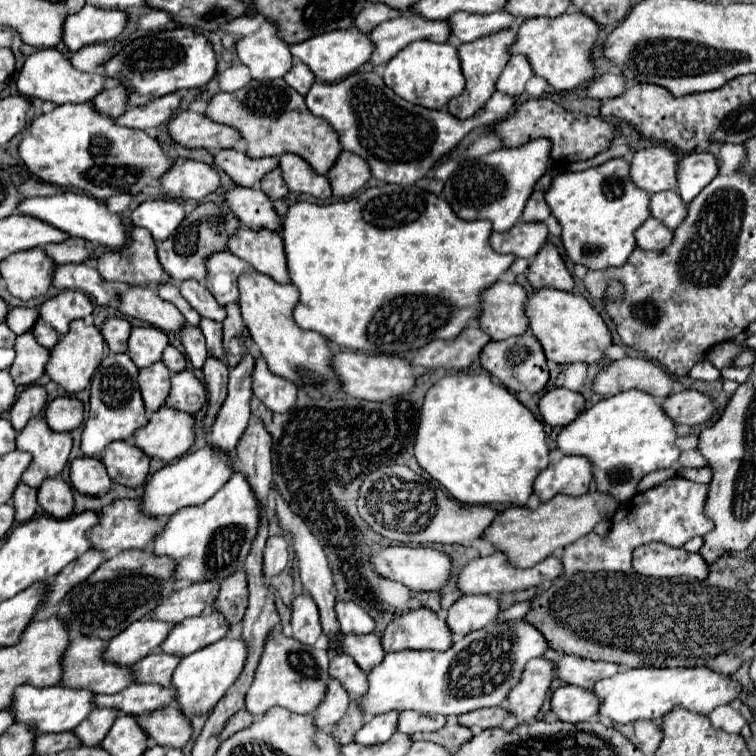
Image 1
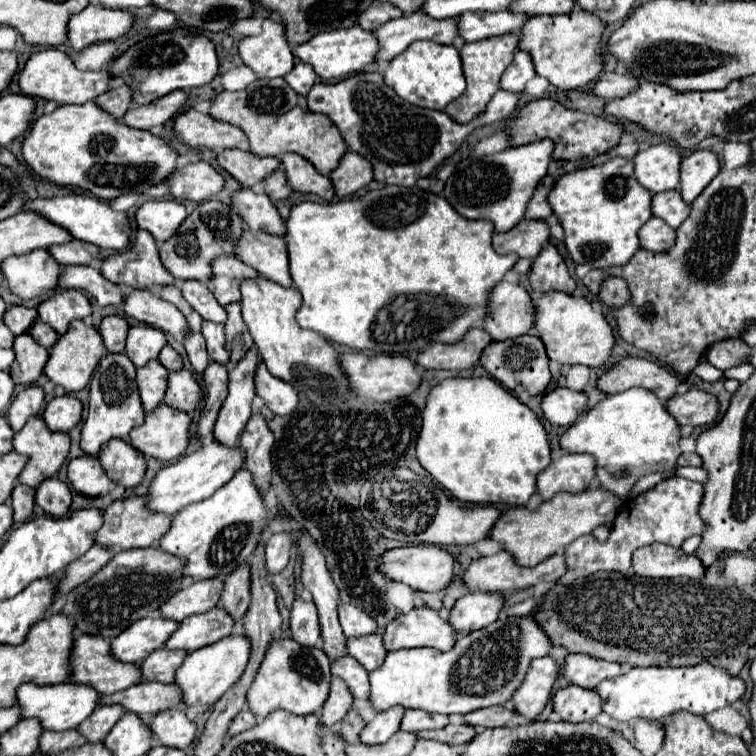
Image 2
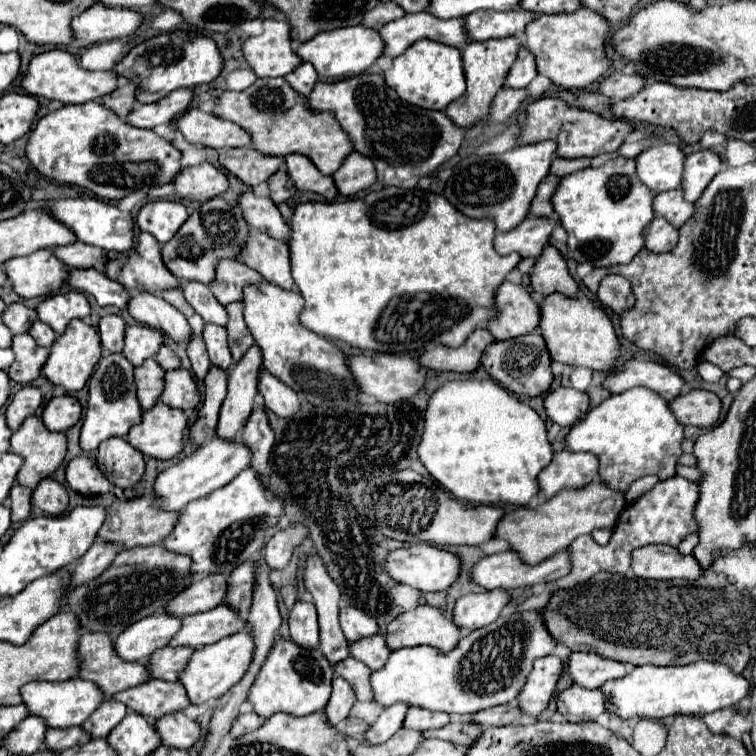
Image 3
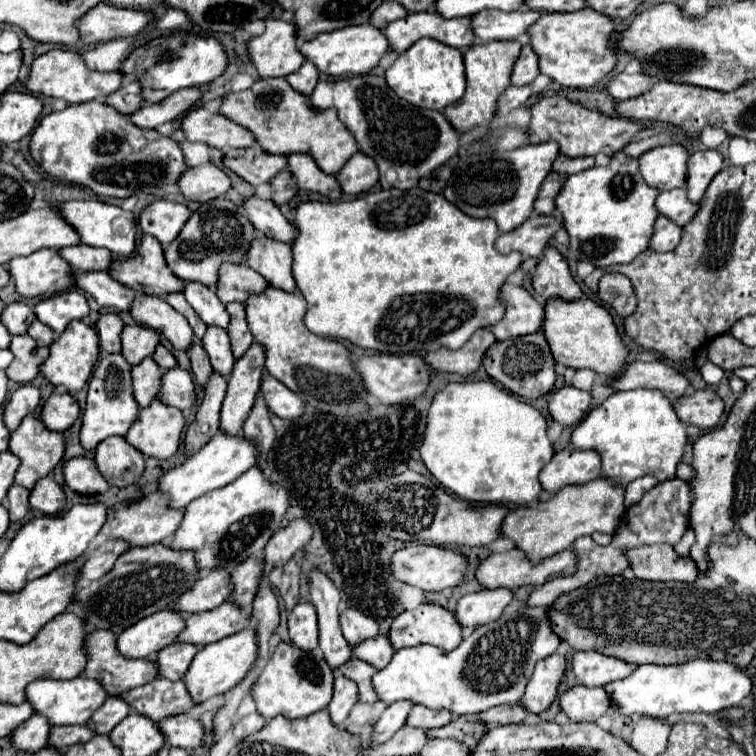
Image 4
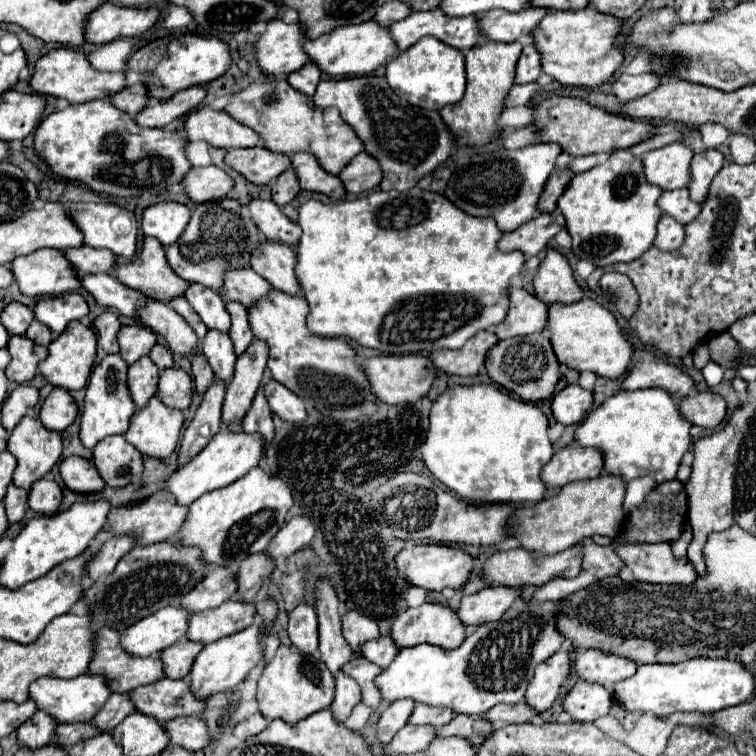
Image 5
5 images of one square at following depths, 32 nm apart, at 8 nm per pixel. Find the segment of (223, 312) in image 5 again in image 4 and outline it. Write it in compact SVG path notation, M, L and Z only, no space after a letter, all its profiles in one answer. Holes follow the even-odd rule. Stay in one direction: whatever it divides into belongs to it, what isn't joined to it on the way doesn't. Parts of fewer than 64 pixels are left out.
M188 282L184 284L184 296L188 304L196 310L196 314L208 324L208 326L218 326L218 328L228 328L228 312L216 300L216 294L212 288L200 284L200 282Z

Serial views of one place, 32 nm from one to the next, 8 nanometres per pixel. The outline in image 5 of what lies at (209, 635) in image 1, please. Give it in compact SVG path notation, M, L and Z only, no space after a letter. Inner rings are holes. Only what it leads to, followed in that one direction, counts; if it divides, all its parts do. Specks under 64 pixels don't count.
M228 600L208 612L192 614L188 618L186 638L190 642L210 644L224 636L230 636L248 628L252 620L256 620L254 606L240 604L238 600Z

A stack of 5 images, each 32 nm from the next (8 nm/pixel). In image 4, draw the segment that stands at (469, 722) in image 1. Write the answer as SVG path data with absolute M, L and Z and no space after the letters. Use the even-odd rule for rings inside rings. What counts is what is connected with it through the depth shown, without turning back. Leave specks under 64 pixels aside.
M514 704L514 706L494 706L490 708L488 712L480 712L478 714L478 720L484 722L486 726L504 726L504 724L518 724L522 722L526 716L524 708L520 708L520 704Z

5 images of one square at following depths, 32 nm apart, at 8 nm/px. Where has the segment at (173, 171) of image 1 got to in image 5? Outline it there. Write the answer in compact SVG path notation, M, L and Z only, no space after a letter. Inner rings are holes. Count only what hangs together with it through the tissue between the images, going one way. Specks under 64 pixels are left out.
M204 166L204 168L192 168L184 180L184 192L192 202L210 202L218 200L220 196L226 196L234 182L232 178L220 170L218 166Z

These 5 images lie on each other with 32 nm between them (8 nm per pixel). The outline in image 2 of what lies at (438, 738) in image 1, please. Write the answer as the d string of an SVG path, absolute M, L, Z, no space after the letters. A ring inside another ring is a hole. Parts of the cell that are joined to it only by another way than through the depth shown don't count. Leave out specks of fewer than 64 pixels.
M448 724L440 730L432 730L432 732L418 732L416 738L424 738L424 740L438 740L444 742L448 746L462 746L468 744L468 740L472 740L472 736L476 736L476 730L468 724Z

